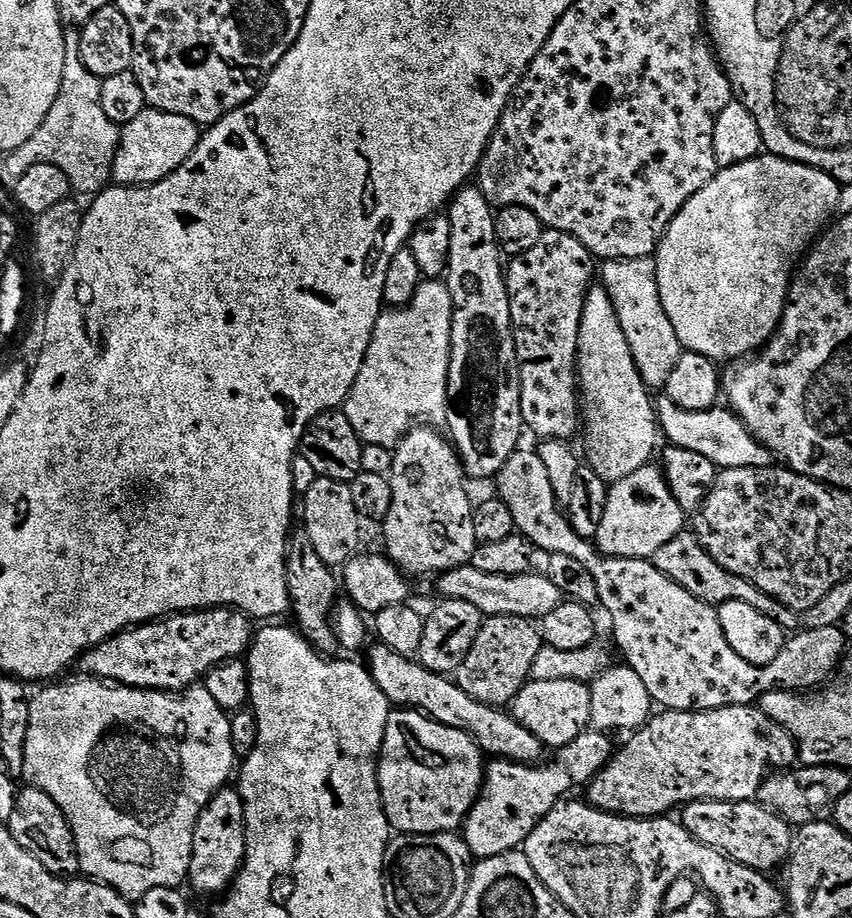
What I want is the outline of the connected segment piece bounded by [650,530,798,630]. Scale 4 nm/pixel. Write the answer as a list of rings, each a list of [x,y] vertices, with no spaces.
[[[695,531],[680,532],[670,542],[666,542],[666,546],[662,546],[662,550],[654,553],[650,559],[660,572],[669,576],[674,582],[678,582],[678,586],[682,586],[702,602],[719,606],[726,602],[741,600],[746,602],[746,606],[754,606],[754,610],[766,614],[766,618],[774,618],[774,622],[778,622],[778,626],[786,630],[797,627],[797,613],[787,608],[785,604],[779,604],[773,596],[767,596],[762,590],[758,590],[758,586],[754,586],[746,578],[730,574],[725,568],[718,566],[718,562],[714,562],[714,558],[710,558],[708,551],[701,546]]]

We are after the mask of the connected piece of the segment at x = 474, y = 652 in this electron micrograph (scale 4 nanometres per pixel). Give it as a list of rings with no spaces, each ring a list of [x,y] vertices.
[[[489,616],[481,623],[478,638],[474,638],[474,646],[470,646],[470,654],[466,654],[462,666],[458,666],[454,674],[456,685],[483,704],[511,705],[513,698],[529,683],[534,658],[538,658],[541,646],[540,629],[531,619]]]

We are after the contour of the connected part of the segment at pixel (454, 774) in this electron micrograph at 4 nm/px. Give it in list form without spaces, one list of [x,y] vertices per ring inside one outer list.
[[[396,710],[388,717],[384,745],[380,747],[378,757],[378,775],[380,778],[380,797],[384,803],[384,813],[386,814],[389,825],[395,831],[397,828],[398,831],[404,832],[400,834],[407,834],[408,836],[433,836],[436,832],[451,832],[459,829],[464,821],[468,819],[468,812],[472,809],[473,804],[476,803],[476,797],[482,791],[482,785],[486,775],[486,756],[467,732],[446,726],[419,710]]]

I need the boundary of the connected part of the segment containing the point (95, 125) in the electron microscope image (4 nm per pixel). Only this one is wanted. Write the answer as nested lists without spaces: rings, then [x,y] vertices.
[[[65,43],[66,62],[62,70],[62,86],[50,114],[34,130],[34,134],[22,146],[3,157],[4,172],[12,182],[20,180],[26,170],[35,164],[58,166],[62,174],[72,183],[78,193],[99,194],[109,187],[112,180],[112,163],[116,157],[116,147],[120,145],[121,129],[102,110],[102,102],[94,90],[99,89],[101,77],[90,74],[80,57],[80,49],[75,43]]]

